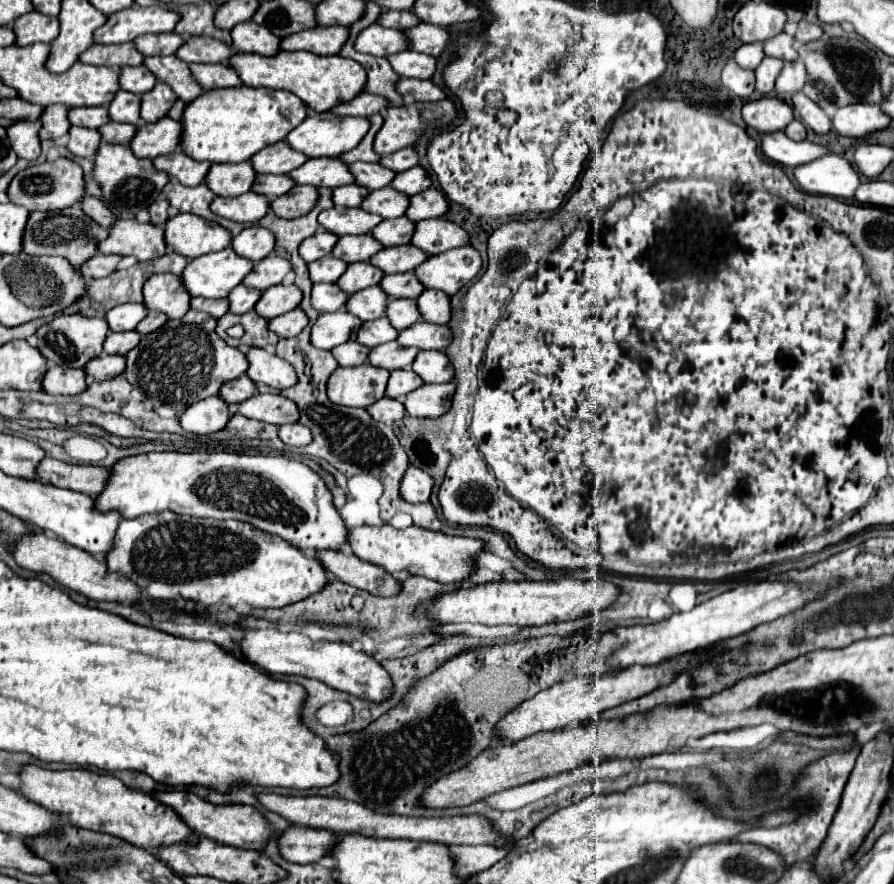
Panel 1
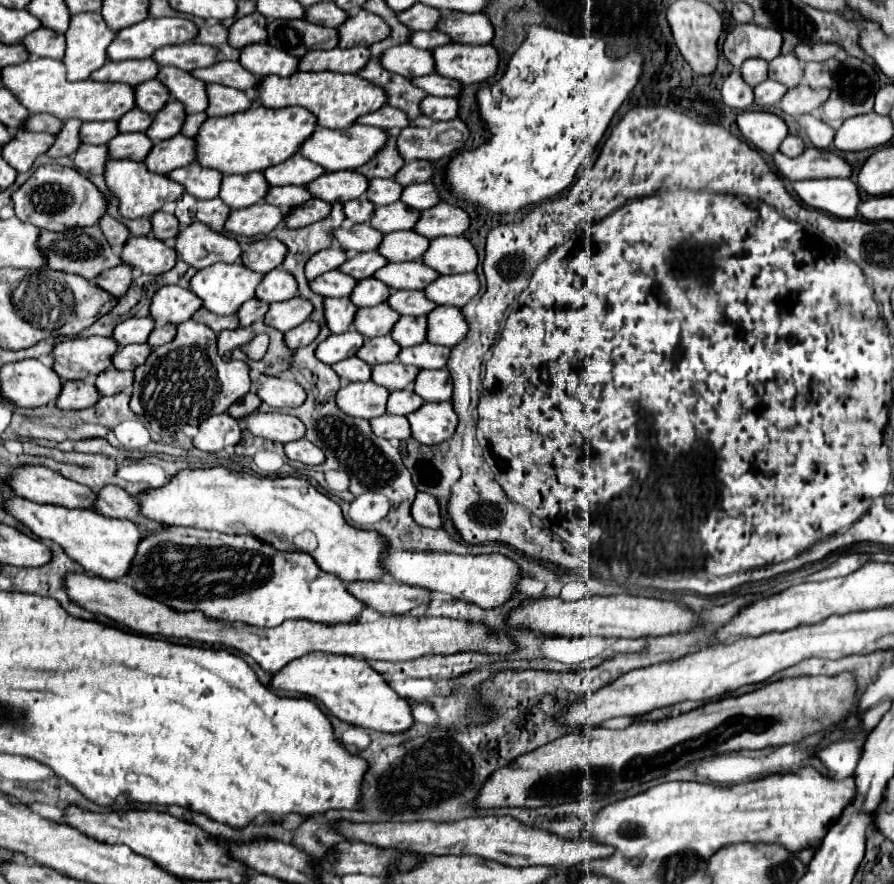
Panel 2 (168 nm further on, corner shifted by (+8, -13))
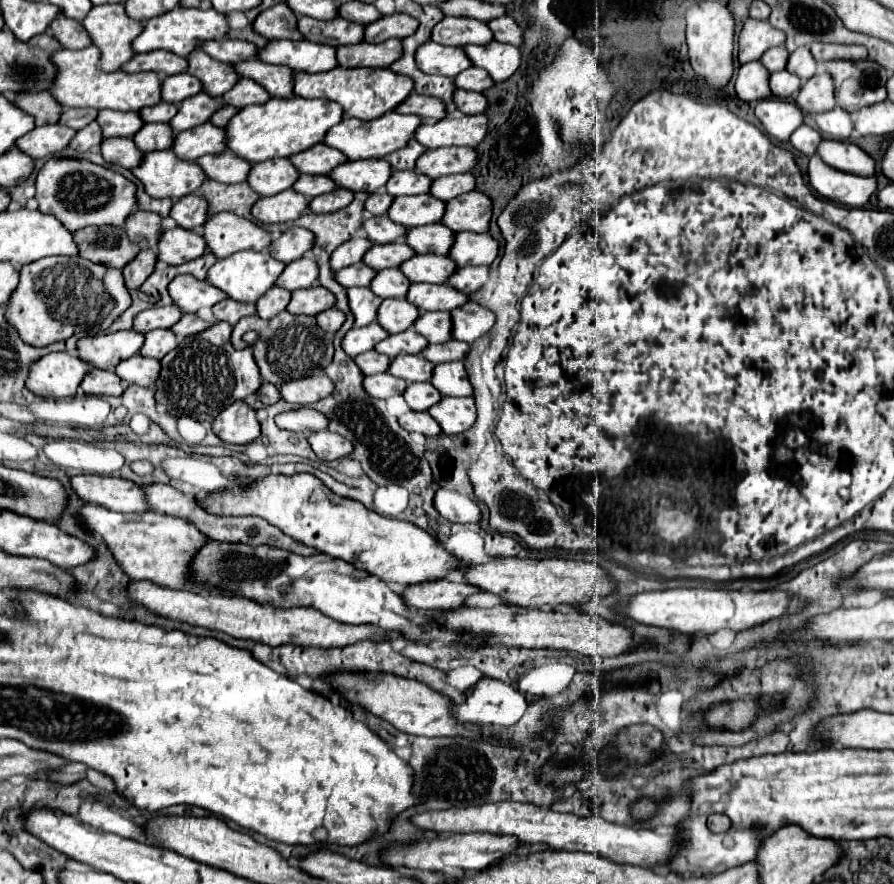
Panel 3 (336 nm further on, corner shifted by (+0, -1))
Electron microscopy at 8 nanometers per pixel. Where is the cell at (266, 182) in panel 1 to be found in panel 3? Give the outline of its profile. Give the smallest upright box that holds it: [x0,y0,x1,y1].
[293,174,335,198]

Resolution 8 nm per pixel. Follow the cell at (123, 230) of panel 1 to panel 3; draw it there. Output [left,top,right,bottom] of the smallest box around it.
[157,228,205,264]

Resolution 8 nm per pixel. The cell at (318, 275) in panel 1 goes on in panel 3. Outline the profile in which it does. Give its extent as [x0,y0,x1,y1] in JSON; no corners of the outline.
[335,262,377,288]

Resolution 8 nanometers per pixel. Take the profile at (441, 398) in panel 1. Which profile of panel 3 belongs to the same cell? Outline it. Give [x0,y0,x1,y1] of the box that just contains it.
[427,396,477,434]

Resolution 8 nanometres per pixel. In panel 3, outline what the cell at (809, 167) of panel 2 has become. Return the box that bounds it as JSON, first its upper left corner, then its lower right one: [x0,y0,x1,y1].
[817,140,875,176]

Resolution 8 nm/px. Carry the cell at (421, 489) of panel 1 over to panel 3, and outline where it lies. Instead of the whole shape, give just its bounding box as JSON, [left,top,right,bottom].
[433,488,479,522]

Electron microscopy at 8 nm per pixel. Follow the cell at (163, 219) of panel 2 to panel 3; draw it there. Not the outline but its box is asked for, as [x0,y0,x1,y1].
[169,194,207,230]

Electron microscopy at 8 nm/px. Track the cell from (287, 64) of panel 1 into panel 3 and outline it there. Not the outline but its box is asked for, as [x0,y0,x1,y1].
[293,66,413,120]

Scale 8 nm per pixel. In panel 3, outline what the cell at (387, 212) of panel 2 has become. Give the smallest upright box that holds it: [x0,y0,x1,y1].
[387,194,445,226]

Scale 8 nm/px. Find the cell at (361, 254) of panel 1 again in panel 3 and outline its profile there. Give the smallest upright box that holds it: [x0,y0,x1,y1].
[363,242,415,270]

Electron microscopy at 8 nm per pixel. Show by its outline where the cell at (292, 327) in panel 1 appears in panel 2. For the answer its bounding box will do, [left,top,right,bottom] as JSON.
[285,320,321,350]

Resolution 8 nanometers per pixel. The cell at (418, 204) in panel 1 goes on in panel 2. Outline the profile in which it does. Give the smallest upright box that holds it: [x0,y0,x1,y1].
[415,202,471,240]

